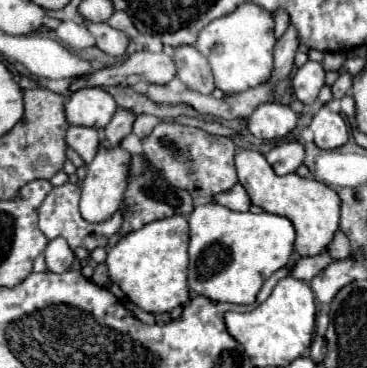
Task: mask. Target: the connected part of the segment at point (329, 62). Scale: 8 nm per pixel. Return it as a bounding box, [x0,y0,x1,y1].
[323,52,345,70]

